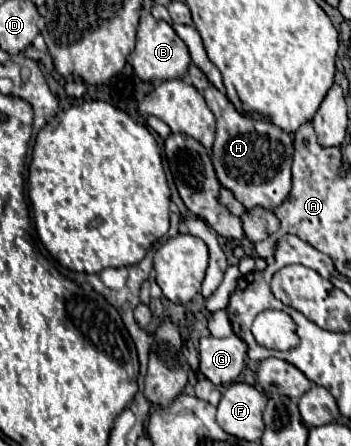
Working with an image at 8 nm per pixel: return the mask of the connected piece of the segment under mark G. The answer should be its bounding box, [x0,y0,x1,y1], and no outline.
[198,335,246,391]

